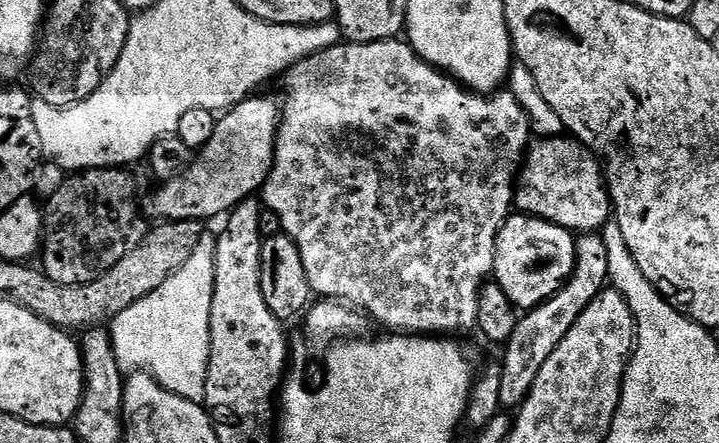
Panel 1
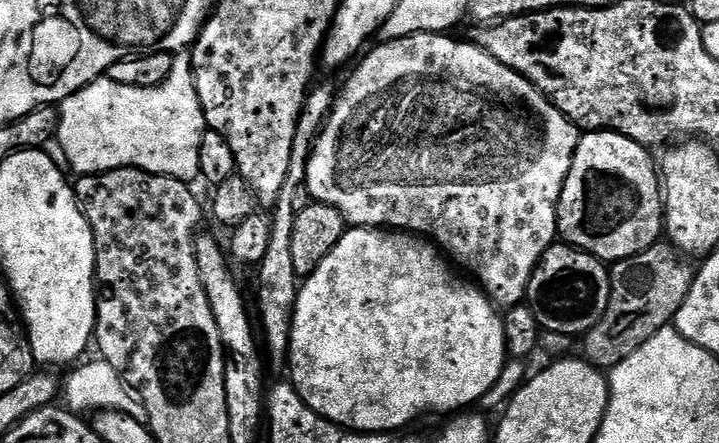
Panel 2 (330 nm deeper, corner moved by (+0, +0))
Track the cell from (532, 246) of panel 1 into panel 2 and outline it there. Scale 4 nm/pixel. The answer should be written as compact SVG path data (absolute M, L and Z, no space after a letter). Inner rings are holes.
M563 242L551 244L544 251L538 266L532 272L526 293L526 303L531 308L534 318L538 318L545 333L557 332L560 336L576 336L576 338L583 337L585 332L589 332L600 321L602 314L606 314L609 302L610 272L605 261Z

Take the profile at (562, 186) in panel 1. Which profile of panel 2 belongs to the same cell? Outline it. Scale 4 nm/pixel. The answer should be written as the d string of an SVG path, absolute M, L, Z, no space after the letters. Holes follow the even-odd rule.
M585 131L581 135L556 207L556 227L563 243L605 262L625 260L657 244L664 232L664 198L657 161L652 161L648 152L651 151L645 145L617 132Z

